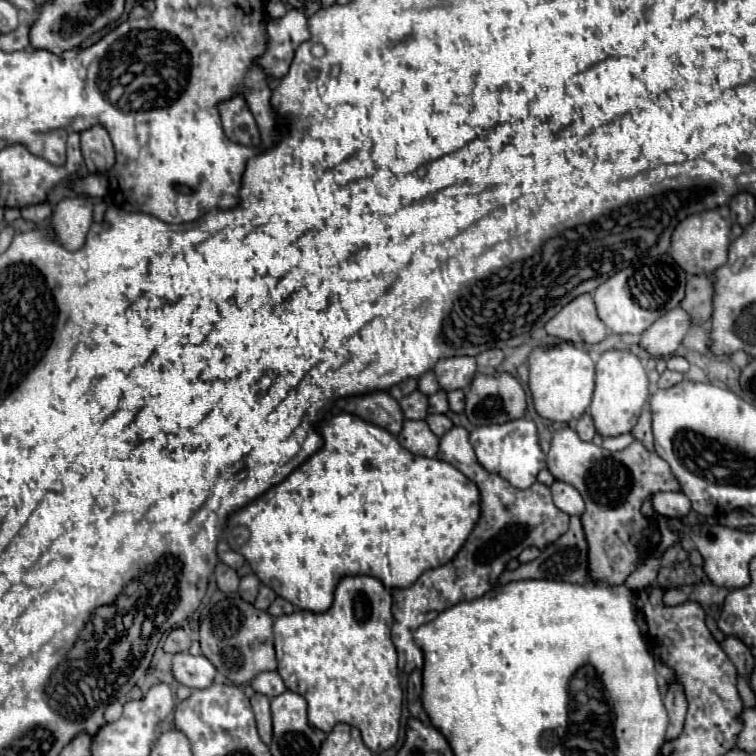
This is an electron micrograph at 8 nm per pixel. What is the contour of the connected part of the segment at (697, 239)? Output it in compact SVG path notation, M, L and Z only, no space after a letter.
M705 210L687 216L673 230L669 254L687 274L711 274L727 262L727 248L731 242L731 222L725 220L717 210Z

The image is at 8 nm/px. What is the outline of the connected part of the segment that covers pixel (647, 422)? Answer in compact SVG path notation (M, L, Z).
M643 408L639 422L633 426L631 434L633 434L635 440L639 440L643 446L647 446L647 450L653 450L653 432L651 432L651 412L649 412L649 408Z

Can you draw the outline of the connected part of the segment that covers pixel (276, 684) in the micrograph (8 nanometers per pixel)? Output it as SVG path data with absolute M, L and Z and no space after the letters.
M261 672L261 674L257 674L253 678L251 686L253 686L255 692L261 692L261 694L265 694L269 698L279 696L279 694L283 694L287 690L283 680L281 680L281 676L277 672Z

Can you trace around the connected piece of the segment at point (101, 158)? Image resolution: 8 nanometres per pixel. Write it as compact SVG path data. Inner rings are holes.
M93 126L81 132L81 152L87 170L93 174L105 174L115 164L113 144L103 126Z

